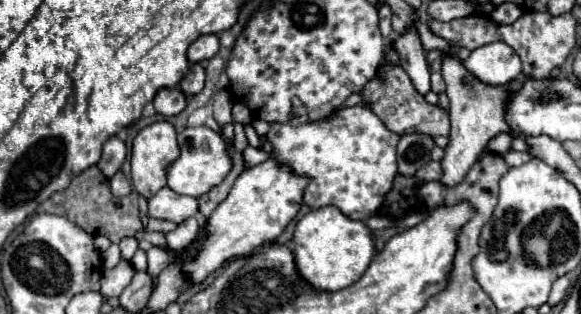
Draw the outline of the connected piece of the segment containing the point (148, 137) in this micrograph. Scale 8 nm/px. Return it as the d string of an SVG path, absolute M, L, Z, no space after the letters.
M160 120L150 126L144 126L132 142L132 182L136 190L144 198L150 198L160 188L164 188L166 186L166 166L178 156L180 156L180 148L176 142L176 128L170 122Z

